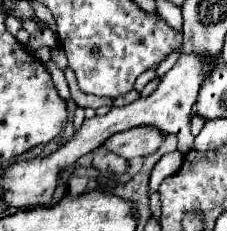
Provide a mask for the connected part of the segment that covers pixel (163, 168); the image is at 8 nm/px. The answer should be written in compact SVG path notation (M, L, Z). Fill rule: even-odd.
M176 150L176 152L170 152L170 154L164 154L164 156L160 158L160 162L158 162L158 164L154 166L154 170L152 170L152 176L150 176L150 192L154 192L166 176L176 174L176 170L178 170L180 164L182 164L182 160L184 160L184 154L178 152L178 150Z

